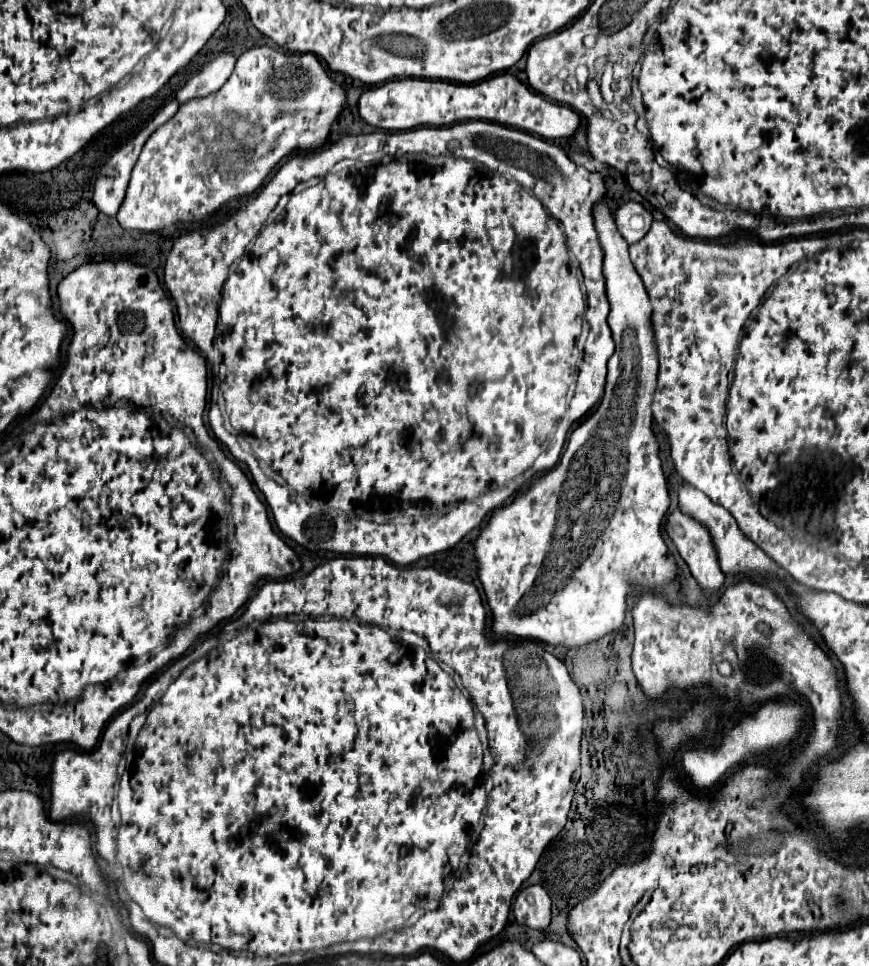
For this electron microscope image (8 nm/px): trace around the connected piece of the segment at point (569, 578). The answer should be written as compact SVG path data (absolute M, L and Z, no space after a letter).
M606 203L596 205L594 219L596 219L598 237L600 237L600 243L602 243L602 249L604 249L604 277L606 277L606 293L608 293L608 301L610 301L608 325L612 329L612 337L616 341L616 351L614 351L612 359L608 361L606 393L604 393L598 409L588 417L588 421L584 421L578 429L574 429L570 443L566 447L566 453L556 463L556 467L552 467L550 471L540 475L526 491L518 493L510 503L496 509L492 513L492 517L488 519L488 523L482 527L478 539L474 541L474 557L476 557L476 563L478 563L478 579L482 581L482 587L484 587L490 611L492 611L492 631L500 637L514 635L514 637L520 637L520 639L544 641L548 645L562 645L566 649L578 649L582 645L600 641L604 635L620 631L624 627L624 619L626 619L626 599L632 595L634 587L642 587L642 589L652 591L652 589L658 589L660 585L676 581L676 577L678 577L676 561L668 553L668 547L666 547L666 543L662 539L662 531L660 531L664 517L666 517L666 511L670 507L670 495L668 495L666 479L664 479L664 473L662 473L662 463L660 463L660 457L658 457L658 441L652 433L652 397L654 397L654 391L656 391L656 377L658 377L658 353L656 353L654 329L652 329L652 321L650 321L652 305L650 305L650 299L646 295L644 283L640 281L640 275L636 273L636 269L634 269L634 265L628 257L628 243L620 237Z

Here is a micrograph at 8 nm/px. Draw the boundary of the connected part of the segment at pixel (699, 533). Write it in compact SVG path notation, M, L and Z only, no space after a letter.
M676 509L668 515L666 533L674 541L682 559L688 563L690 573L702 591L708 595L720 591L724 585L724 573L720 571L708 529Z

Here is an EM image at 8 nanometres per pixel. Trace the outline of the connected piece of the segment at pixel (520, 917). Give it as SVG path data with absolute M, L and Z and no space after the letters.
M542 885L524 887L514 899L514 915L520 925L546 929L550 923L550 897Z

